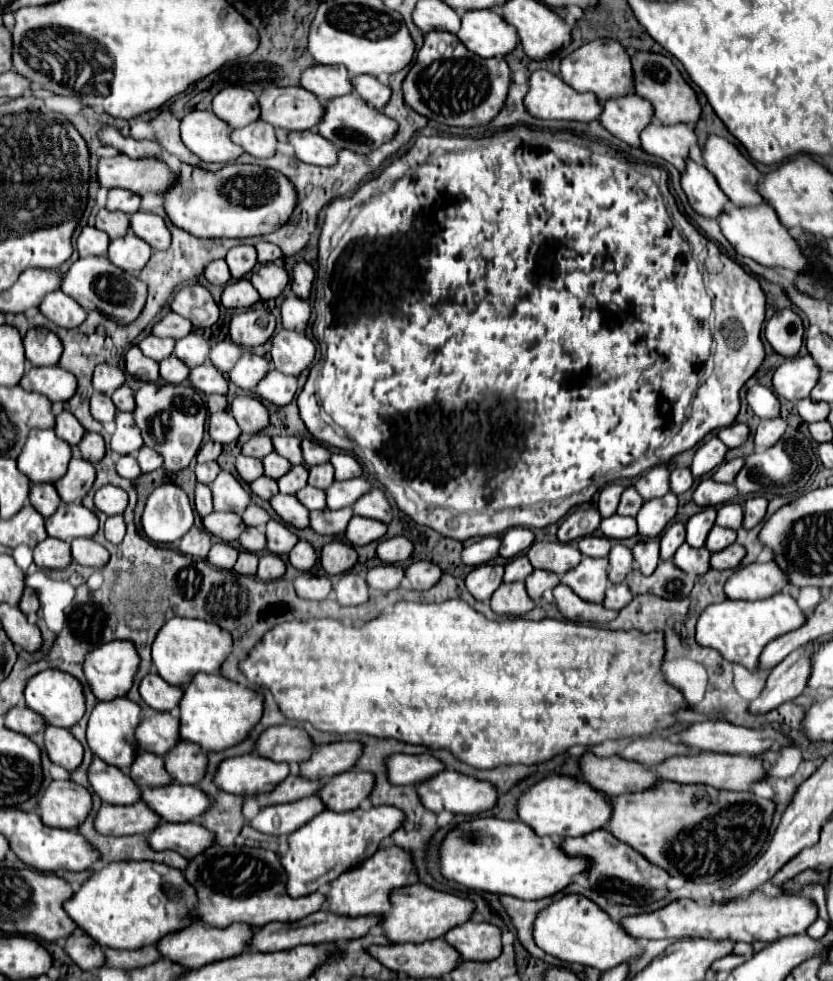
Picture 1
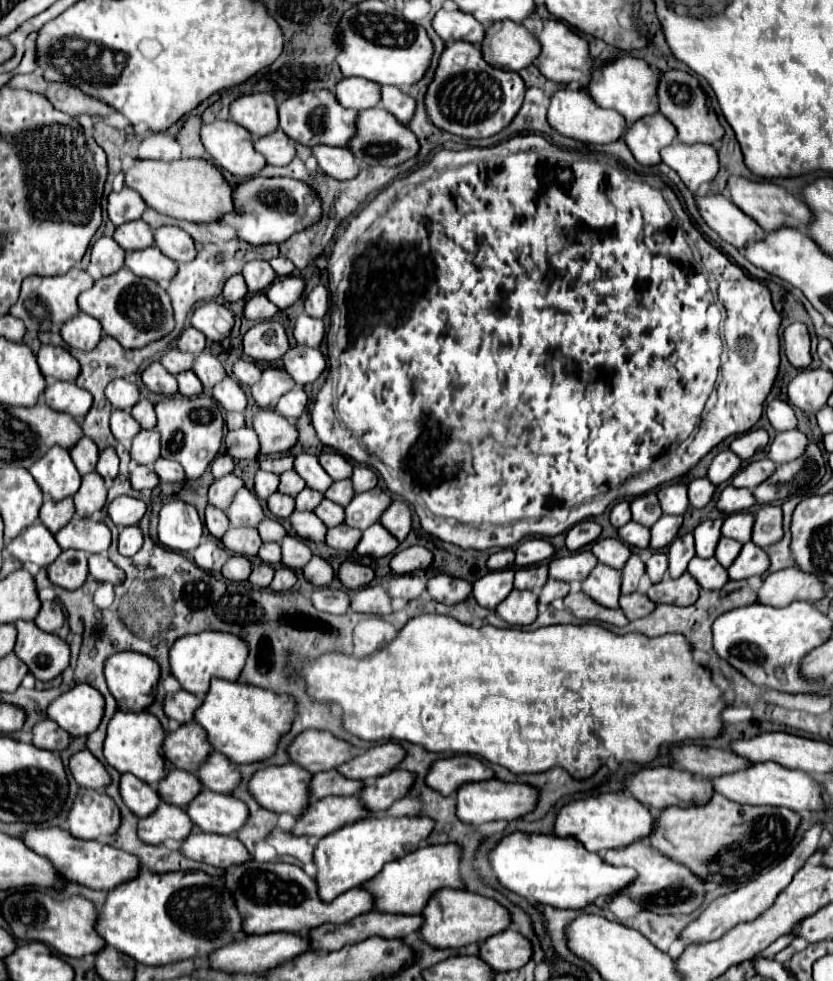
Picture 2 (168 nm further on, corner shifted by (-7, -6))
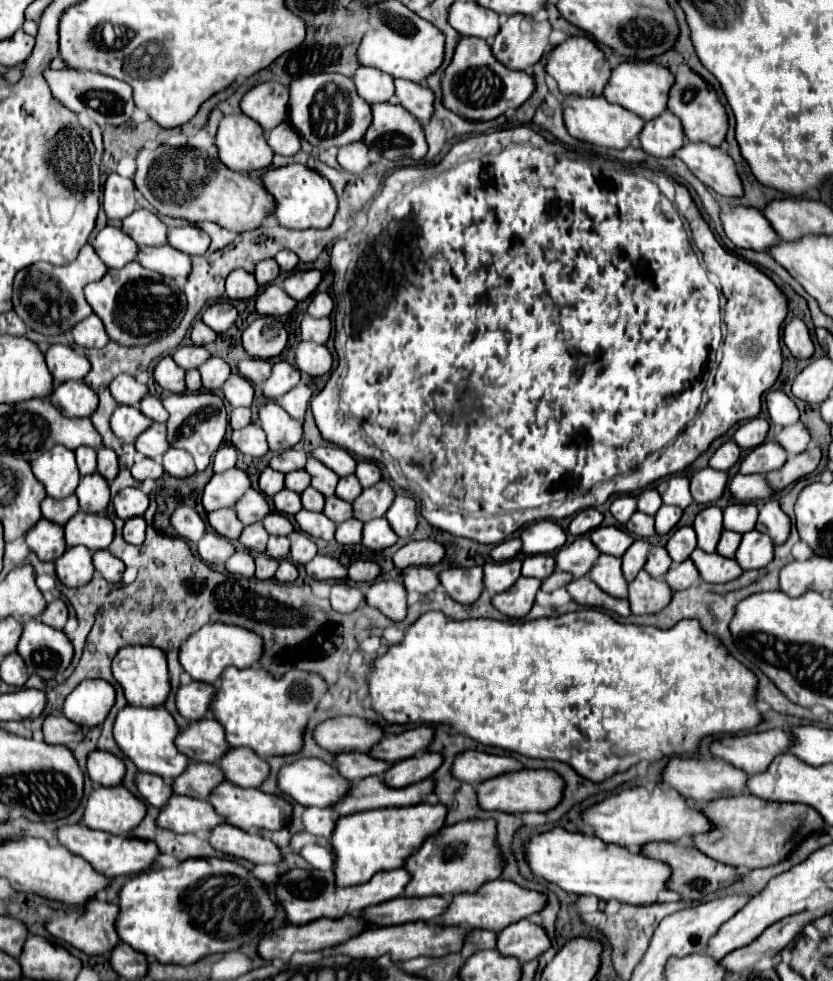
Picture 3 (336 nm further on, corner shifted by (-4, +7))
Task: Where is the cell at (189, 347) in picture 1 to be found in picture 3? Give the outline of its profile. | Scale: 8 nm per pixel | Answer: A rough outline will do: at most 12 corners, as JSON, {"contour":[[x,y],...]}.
{"contour":[[210,358],[200,368],[206,390],[216,392],[230,378],[222,358]]}

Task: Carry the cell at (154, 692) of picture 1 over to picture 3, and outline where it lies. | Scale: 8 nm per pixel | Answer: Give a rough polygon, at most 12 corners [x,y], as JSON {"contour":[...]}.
{"contour":[[182,684],[178,712],[190,722],[208,714],[214,686]]}

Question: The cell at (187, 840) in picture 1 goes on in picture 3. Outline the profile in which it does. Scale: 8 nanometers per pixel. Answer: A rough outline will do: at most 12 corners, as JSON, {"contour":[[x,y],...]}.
{"contour":[[232,824],[210,830],[210,844],[252,864],[278,864],[272,840]]}

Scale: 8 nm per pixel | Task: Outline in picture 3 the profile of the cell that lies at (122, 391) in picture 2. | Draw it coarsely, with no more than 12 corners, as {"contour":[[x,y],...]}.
{"contour":[[128,374],[112,380],[110,392],[118,404],[136,406],[148,386]]}

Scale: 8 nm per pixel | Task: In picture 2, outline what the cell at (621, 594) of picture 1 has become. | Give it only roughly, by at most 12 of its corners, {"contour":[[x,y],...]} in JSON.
{"contour":[[643,593],[621,595],[619,605],[629,621],[645,617],[655,603]]}

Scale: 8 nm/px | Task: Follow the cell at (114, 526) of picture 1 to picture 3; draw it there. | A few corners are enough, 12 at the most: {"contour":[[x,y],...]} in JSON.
{"contour":[[142,516],[126,520],[124,540],[142,544],[146,520]]}

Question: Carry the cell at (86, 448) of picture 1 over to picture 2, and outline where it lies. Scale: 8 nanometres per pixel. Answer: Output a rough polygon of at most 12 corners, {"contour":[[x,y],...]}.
{"contour":[[113,447],[103,449],[97,461],[97,473],[107,487],[117,477],[119,457]]}

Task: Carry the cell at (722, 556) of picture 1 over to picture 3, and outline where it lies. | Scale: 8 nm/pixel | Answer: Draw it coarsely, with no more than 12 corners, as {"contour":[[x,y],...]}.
{"contour":[[750,530],[742,536],[736,560],[744,570],[772,562],[770,536]]}

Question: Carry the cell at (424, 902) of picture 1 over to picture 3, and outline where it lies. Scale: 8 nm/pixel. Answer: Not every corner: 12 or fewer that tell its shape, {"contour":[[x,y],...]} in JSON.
{"contour":[[510,880],[458,894],[444,924],[502,928],[538,914],[548,898]]}

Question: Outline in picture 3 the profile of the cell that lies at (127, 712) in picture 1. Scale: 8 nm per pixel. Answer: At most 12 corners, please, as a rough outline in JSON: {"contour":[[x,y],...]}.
{"contour":[[126,706],[114,740],[140,772],[172,782],[190,762],[166,708]]}

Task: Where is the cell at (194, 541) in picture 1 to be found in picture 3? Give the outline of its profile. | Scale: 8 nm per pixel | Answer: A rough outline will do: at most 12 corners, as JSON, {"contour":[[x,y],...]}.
{"contour":[[218,534],[198,542],[200,558],[222,566],[236,552],[234,544]]}

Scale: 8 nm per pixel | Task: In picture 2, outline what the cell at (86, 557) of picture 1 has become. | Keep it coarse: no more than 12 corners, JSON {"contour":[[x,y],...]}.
{"contour":[[89,555],[89,575],[117,585],[125,573],[107,555]]}

